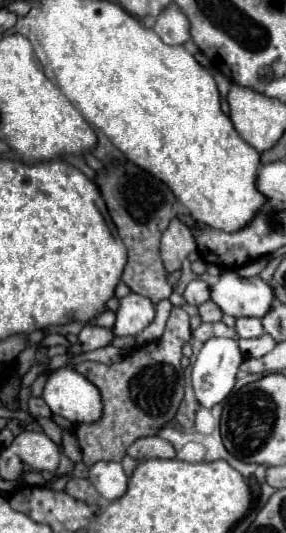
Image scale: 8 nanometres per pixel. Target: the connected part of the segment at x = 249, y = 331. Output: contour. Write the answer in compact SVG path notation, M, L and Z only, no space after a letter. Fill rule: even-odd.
M237 318L235 330L239 338L259 338L263 334L263 326L259 318Z

